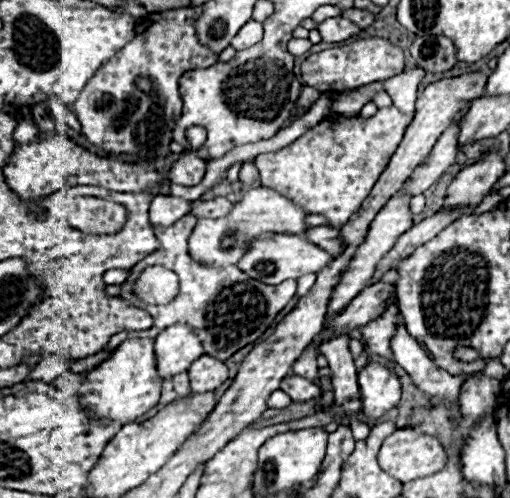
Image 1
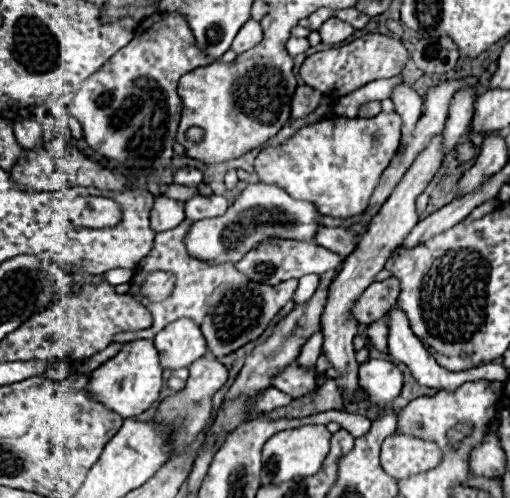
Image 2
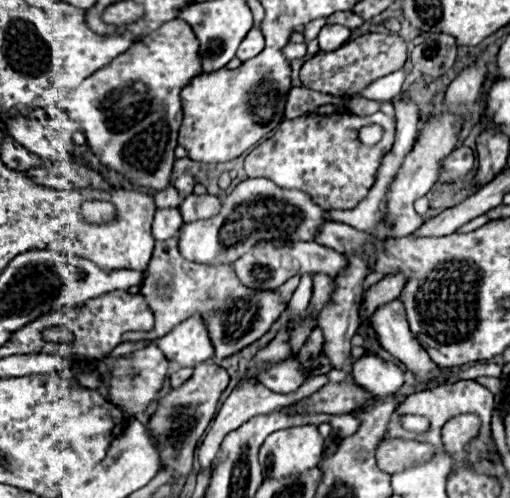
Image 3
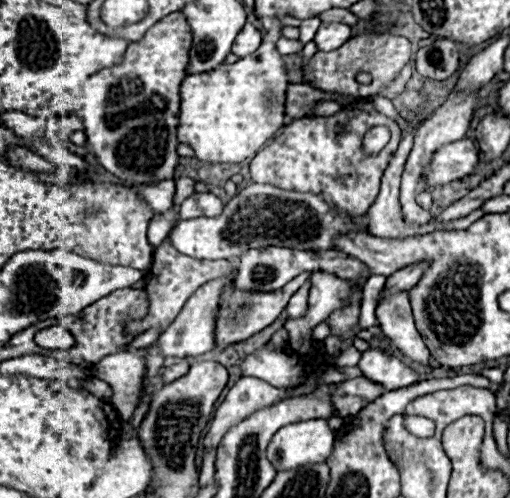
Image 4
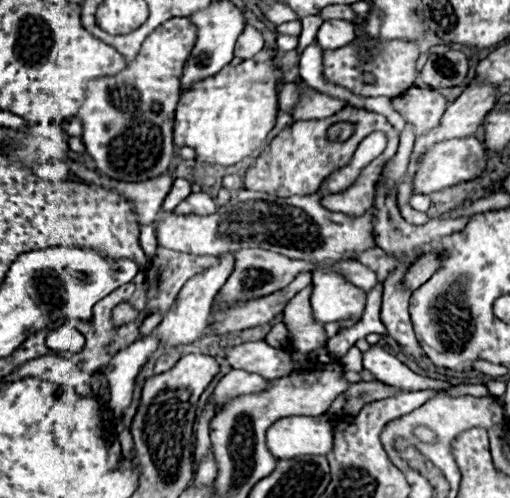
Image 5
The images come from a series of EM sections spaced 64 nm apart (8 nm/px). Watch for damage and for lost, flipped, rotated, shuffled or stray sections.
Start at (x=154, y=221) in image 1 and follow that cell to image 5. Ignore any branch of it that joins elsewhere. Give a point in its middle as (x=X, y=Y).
(x=148, y=234)

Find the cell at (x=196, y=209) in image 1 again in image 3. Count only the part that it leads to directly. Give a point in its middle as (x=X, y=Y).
(x=194, y=208)

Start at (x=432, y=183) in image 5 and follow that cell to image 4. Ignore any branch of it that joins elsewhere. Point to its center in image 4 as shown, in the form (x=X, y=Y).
(x=453, y=162)

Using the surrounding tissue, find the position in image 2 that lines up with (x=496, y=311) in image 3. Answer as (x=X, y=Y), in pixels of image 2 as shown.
(x=502, y=310)

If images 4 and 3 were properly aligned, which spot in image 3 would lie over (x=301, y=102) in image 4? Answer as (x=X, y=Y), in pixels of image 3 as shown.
(x=297, y=102)

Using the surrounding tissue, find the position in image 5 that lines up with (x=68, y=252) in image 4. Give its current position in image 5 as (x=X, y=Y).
(x=71, y=252)

